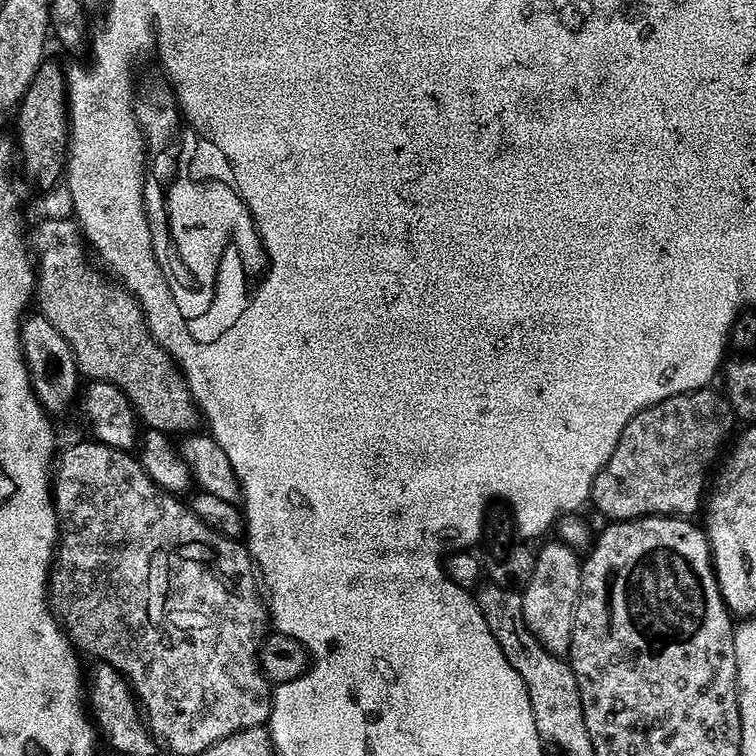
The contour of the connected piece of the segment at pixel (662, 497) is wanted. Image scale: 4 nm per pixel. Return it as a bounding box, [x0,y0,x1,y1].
[591,383,734,522]

